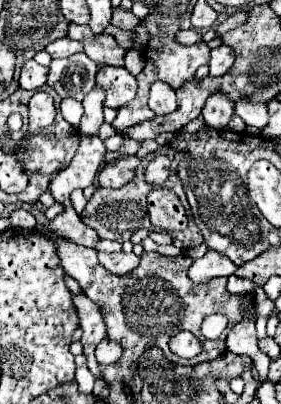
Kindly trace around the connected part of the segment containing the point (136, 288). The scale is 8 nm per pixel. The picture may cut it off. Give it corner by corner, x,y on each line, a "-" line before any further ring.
38,224
36,230
54,242
64,272
68,272
80,284
84,294
100,308
106,322
108,338
116,340
122,346
122,356
118,362
100,364
100,372
106,382
120,382
126,386
134,378
134,374
138,374
138,358
150,346
158,346
164,352
164,356
172,362
180,362
180,364
188,362
184,358
178,358
168,348
170,338
180,330
188,330
196,338
202,338
202,346
204,346
202,362
218,358
220,354
226,352
226,336
220,336
216,340
204,338
200,332
204,318
210,314
224,314
228,318
228,328
232,328
236,322
240,322
242,312
254,304
254,296
232,296
226,290
226,278
214,278
212,282
206,284
194,284
186,274
192,264
192,258
186,254
168,257
156,251
145,252
136,270
124,276
116,276
110,274
98,262
94,248
78,246
62,236
56,236
48,232
46,224

